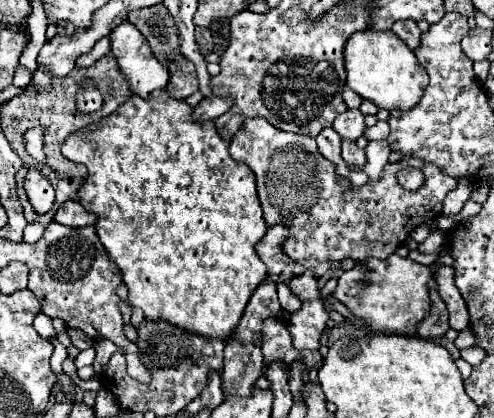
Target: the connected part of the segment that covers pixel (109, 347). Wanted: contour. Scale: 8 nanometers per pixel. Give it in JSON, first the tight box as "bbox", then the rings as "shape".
{"bbox":[93,340,117,374],"shape":[[[97,340],[97,342],[95,342],[95,352],[97,352],[97,356],[95,356],[93,368],[95,368],[97,374],[103,372],[105,364],[109,362],[109,358],[111,358],[111,354],[113,354],[115,350],[117,350],[117,346],[115,346],[111,340]]]}

